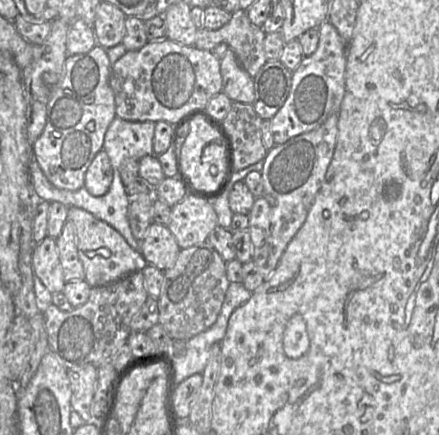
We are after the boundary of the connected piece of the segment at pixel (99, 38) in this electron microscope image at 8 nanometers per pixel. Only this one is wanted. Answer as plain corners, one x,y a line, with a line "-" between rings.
101,1
92,26
97,44
106,49
121,44
126,32
126,18
118,7

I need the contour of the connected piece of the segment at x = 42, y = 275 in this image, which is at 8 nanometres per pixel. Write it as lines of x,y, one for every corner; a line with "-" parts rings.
46,237
36,244
32,254
32,267
37,277
50,293
61,293
66,284
54,238

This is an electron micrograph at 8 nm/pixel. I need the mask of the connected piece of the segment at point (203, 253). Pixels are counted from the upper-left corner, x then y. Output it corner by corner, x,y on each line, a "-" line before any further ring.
202,243
181,249
175,264
163,271
162,292
157,298
159,323
175,342
185,342
216,322
230,285
226,263
211,244

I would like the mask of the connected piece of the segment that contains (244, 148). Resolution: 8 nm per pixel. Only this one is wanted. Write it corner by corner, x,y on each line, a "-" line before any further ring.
232,102
231,109
223,124
234,147
234,167
236,171
264,160
268,150
262,142
259,117
251,104

